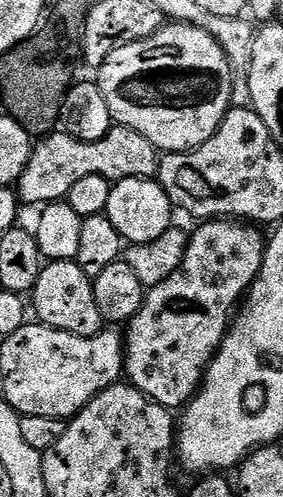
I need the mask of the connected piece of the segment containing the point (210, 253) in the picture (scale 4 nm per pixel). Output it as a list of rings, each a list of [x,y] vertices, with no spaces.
[[[208,219],[197,225],[178,268],[145,292],[142,307],[127,322],[128,333],[123,334],[127,380],[169,411],[183,410],[199,391],[208,365],[228,334],[234,310],[264,262],[266,237],[255,224]]]

